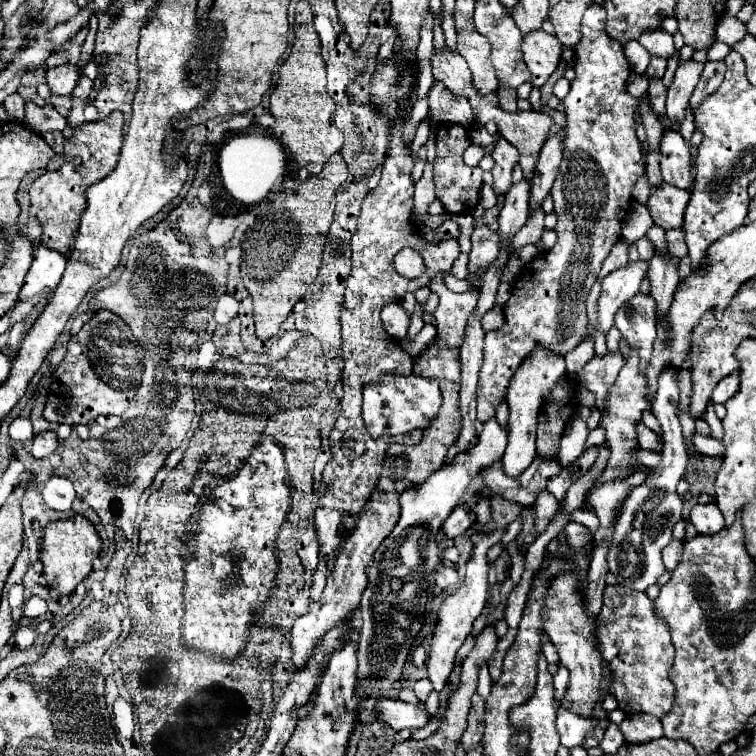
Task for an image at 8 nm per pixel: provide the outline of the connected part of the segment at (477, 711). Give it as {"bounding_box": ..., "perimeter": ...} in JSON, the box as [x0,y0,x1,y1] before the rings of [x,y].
{"bounding_box":[462,694,484,752],"perimeter":[[[478,694],[472,696],[472,708],[468,714],[468,728],[462,736],[462,748],[464,752],[476,748],[484,736],[484,702]]]}

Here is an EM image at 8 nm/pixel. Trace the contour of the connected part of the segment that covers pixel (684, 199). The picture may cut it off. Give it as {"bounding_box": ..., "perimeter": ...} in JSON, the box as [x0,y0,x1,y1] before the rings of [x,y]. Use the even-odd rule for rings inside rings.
{"bounding_box":[646,184,690,230],"perimeter":[[[662,184],[656,192],[650,194],[650,200],[646,202],[654,224],[658,224],[664,230],[682,228],[684,220],[684,208],[690,200],[688,190],[680,190],[670,184]]]}

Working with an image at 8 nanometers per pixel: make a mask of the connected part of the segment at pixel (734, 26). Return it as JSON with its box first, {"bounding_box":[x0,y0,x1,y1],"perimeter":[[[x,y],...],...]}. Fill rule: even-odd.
{"bounding_box":[716,16,746,46],"perimeter":[[[736,16],[720,18],[720,22],[716,26],[716,40],[722,40],[724,44],[734,46],[744,36],[746,36],[746,28],[744,28],[744,24]]]}

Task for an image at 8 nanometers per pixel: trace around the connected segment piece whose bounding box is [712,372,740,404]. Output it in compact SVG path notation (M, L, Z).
M732 372L732 376L726 376L724 380L720 380L720 384L716 384L714 394L712 394L712 400L714 400L714 402L724 404L728 398L732 398L732 396L736 394L738 386L740 386L738 372Z

